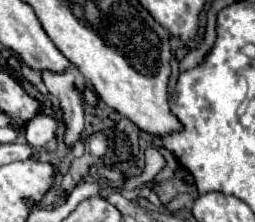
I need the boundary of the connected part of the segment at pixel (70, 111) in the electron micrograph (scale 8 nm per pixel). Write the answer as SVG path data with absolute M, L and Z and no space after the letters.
M67 69L63 73L43 71L43 83L59 103L59 117L65 123L61 141L73 149L83 131L83 101L75 89L75 69Z

